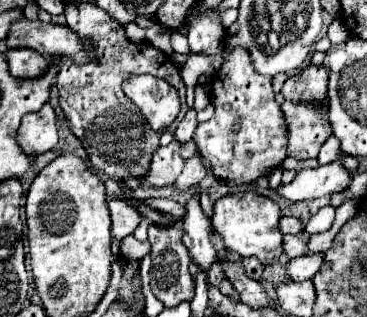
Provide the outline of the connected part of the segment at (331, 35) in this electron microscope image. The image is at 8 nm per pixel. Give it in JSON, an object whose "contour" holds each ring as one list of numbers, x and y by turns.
{"contour":[[335,18,328,27,327,36,331,43,343,43,349,37,349,31,340,18]]}

